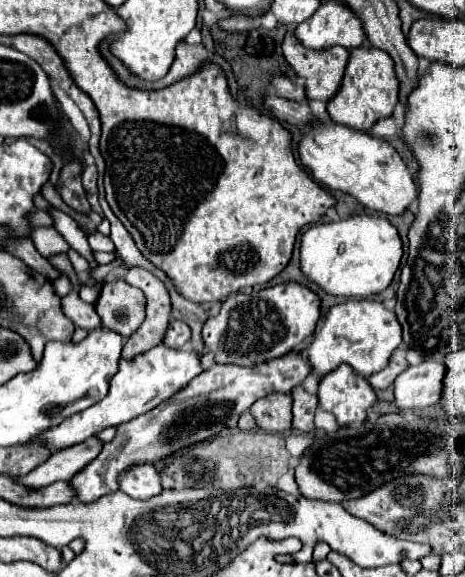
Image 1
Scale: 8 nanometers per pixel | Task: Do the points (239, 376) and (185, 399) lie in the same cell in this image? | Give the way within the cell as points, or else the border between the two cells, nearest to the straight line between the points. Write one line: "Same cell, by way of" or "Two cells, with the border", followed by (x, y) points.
Same cell, by way of (240, 381), (212, 398)

